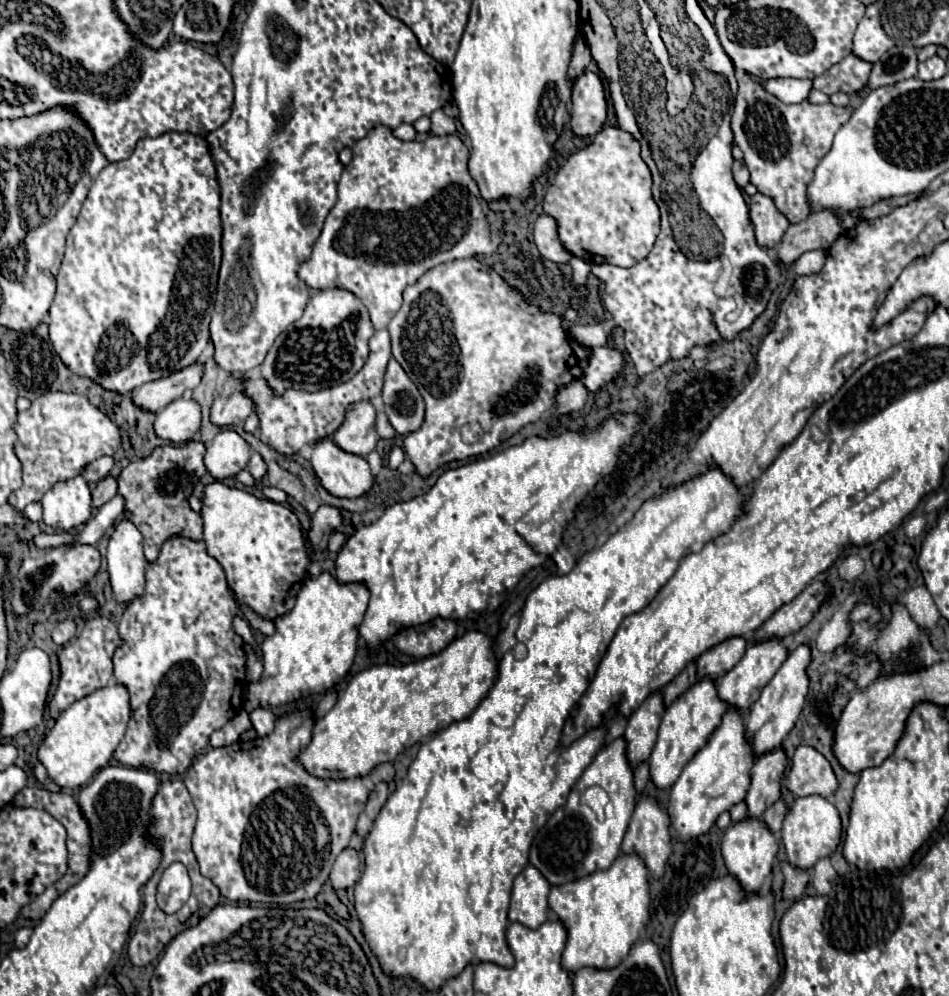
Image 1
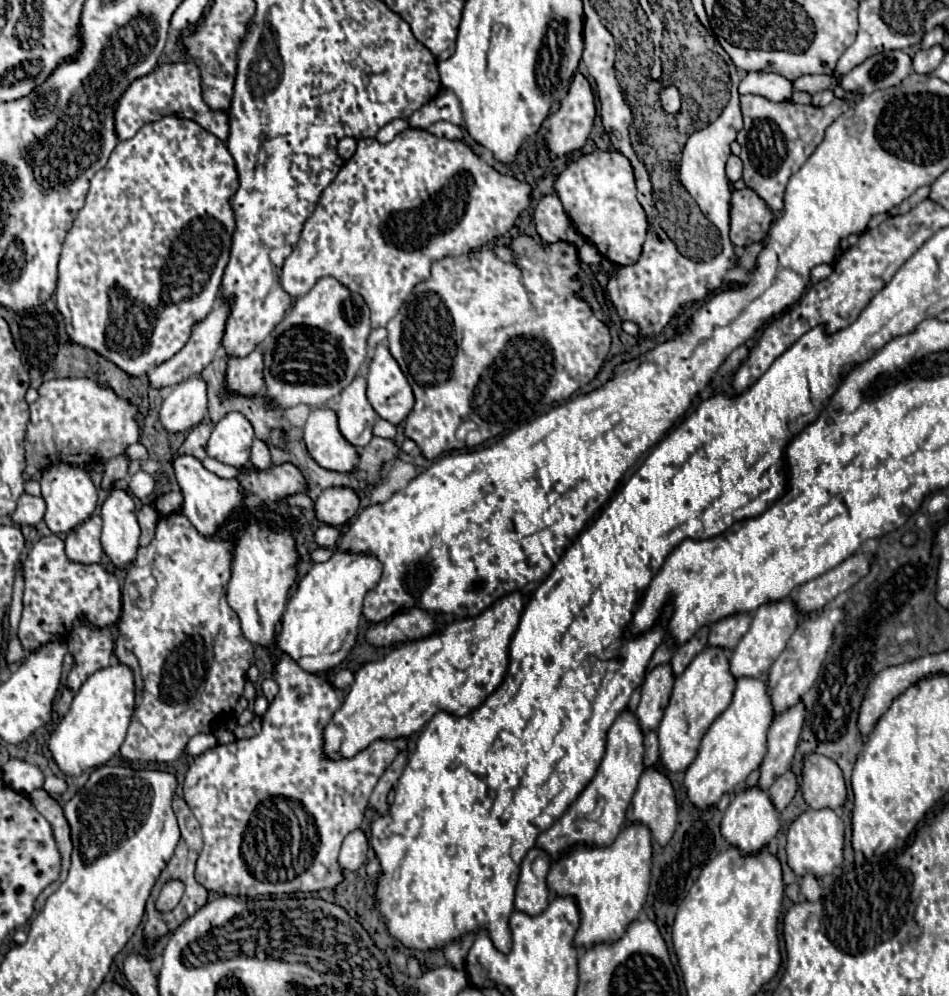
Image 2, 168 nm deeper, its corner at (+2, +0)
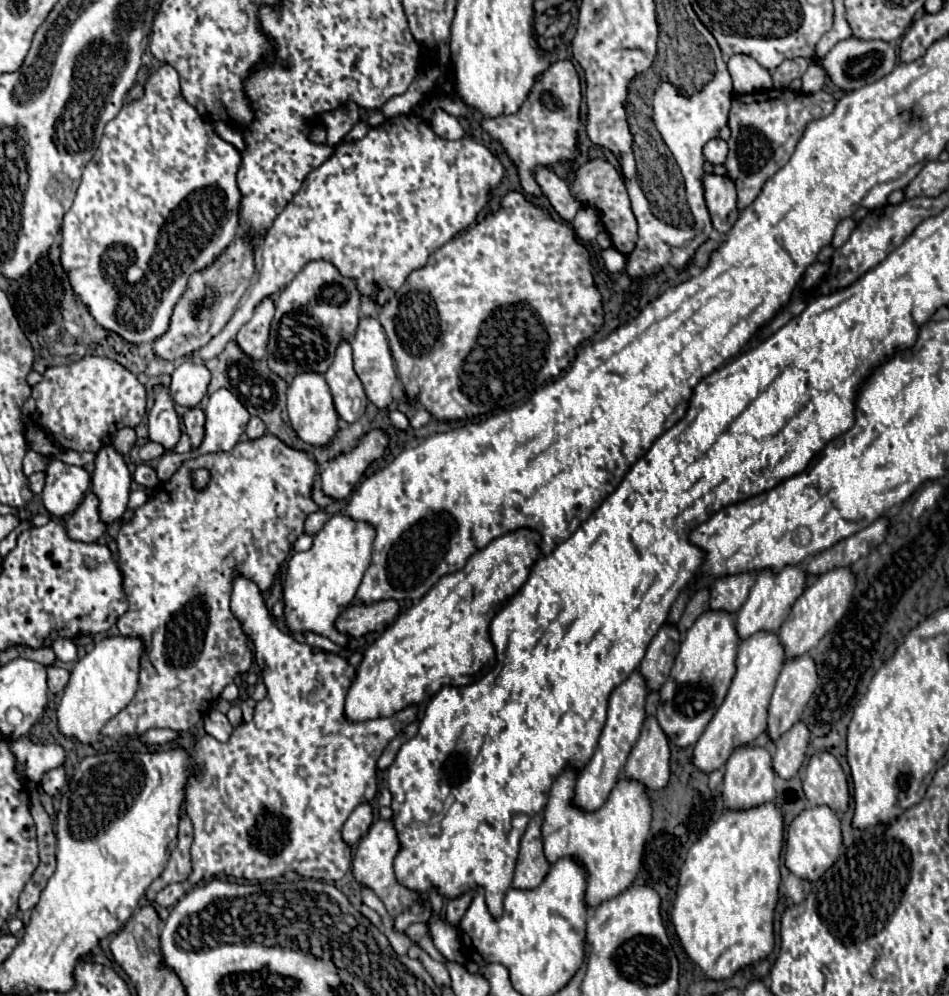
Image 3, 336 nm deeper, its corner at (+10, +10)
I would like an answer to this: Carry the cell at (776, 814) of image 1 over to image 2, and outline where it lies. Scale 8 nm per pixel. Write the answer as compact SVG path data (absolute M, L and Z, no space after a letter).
M788 770L788 772L784 772L772 786L770 786L770 790L768 790L768 794L770 794L770 800L772 800L772 804L776 806L776 810L784 810L790 802L792 802L792 798L794 798L794 794L796 794L796 776Z

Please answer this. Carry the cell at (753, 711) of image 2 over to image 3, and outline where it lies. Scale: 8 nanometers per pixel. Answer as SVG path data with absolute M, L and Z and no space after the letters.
M760 630L740 642L738 658L736 658L738 670L732 680L732 686L722 706L716 710L708 728L704 730L704 734L694 746L694 764L700 770L712 772L712 770L722 768L728 756L732 754L734 746L750 744L766 730L768 704L770 704L770 696L774 690L774 682L782 670L782 664L784 664L784 646L780 644L780 638L776 632Z

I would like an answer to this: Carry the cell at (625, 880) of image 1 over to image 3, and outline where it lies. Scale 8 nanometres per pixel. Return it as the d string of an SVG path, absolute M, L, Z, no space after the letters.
M566 768L552 784L542 824L544 852L550 864L562 856L578 858L588 870L586 902L588 906L598 906L598 902L614 898L614 894L620 894L634 882L642 864L642 850L652 820L652 806L642 782L620 776L602 808L586 812L572 804L576 778L578 772Z

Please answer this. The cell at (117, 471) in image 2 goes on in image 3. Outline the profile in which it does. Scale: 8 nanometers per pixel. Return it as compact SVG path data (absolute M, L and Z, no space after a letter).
M122 428L122 430L118 430L118 434L112 438L112 444L114 444L114 448L116 448L120 454L124 454L126 450L130 450L130 448L134 446L134 442L136 442L136 432L134 432L134 428Z

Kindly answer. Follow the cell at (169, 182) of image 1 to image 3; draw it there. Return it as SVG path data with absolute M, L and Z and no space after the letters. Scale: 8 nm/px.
M162 64L158 70L154 70L146 84L144 84L144 94L132 102L126 102L118 116L110 120L104 128L104 136L100 140L100 146L94 154L94 158L86 164L82 172L82 182L78 186L78 194L74 198L72 208L64 214L64 224L62 224L62 266L70 278L70 284L74 292L80 296L82 304L86 304L96 318L98 324L102 324L106 330L112 330L120 334L126 342L132 344L142 344L142 342L152 342L158 336L166 332L166 326L170 324L170 310L174 310L178 298L182 296L182 290L186 290L186 278L194 270L202 270L202 266L210 266L214 258L236 238L240 232L238 224L238 214L240 214L240 188L236 184L236 172L242 164L242 154L226 140L222 140L216 132L214 126L204 120L182 96L180 92L180 80L178 72L170 64Z

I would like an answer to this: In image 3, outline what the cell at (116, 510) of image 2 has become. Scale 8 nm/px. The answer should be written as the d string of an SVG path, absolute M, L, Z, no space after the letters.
M110 442L96 452L94 466L92 492L100 498L102 522L110 524L120 520L126 512L132 476L124 456Z

